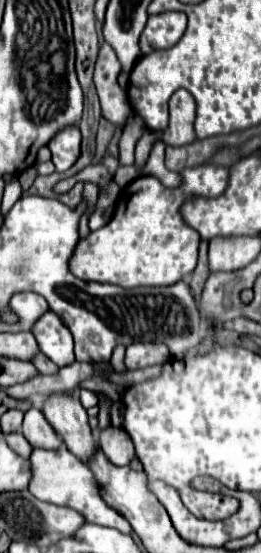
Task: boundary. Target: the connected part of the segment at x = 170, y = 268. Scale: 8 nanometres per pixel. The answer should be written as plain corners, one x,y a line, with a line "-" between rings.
200,164
185,168
181,171
182,182
176,188
164,186
156,176
138,176
122,194
115,204
112,220
100,230
90,232
88,238
78,242
76,254
72,256
72,272
82,280
94,280
104,284
116,284
122,288
136,288
136,286
172,286
194,272
196,258
198,258
198,244
196,230
188,226
182,218
180,208
192,198
218,198
226,192
230,180
230,168
211,164

